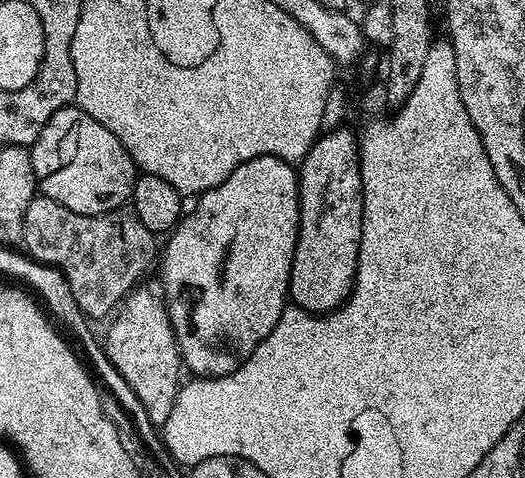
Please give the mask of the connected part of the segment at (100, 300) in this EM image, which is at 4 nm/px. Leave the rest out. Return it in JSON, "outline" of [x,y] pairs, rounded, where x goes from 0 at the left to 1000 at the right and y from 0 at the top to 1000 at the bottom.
{"outline":[[[69,406],[48,439],[40,508],[46,519],[51,515],[50,531],[69,548],[105,559],[120,571],[122,579],[130,584],[131,600],[137,605],[139,621],[147,626],[152,646],[170,669],[183,672],[183,667],[196,665],[202,669],[250,615],[259,594],[270,586],[265,582],[278,571],[280,556],[293,542],[297,548],[295,500],[299,500],[297,485],[276,479],[276,471],[269,471],[255,439],[229,437],[190,450],[139,446],[139,437],[124,437],[124,429],[84,408]]]}

